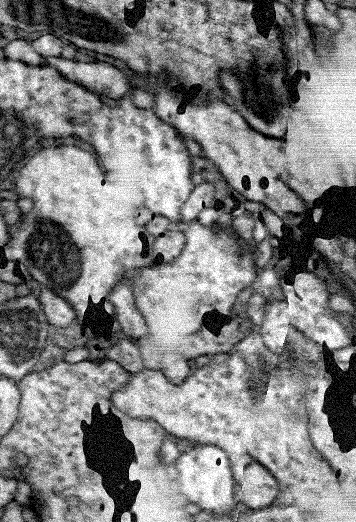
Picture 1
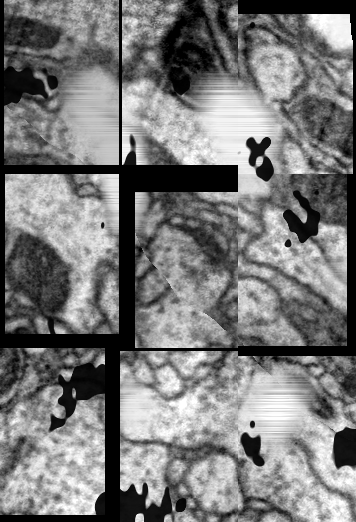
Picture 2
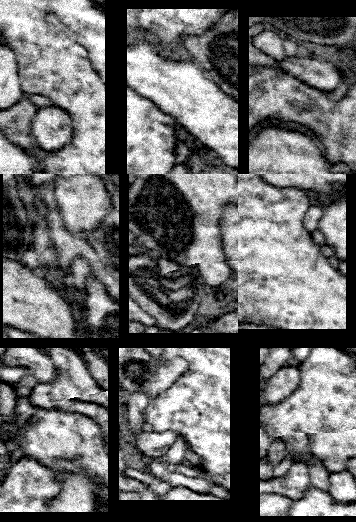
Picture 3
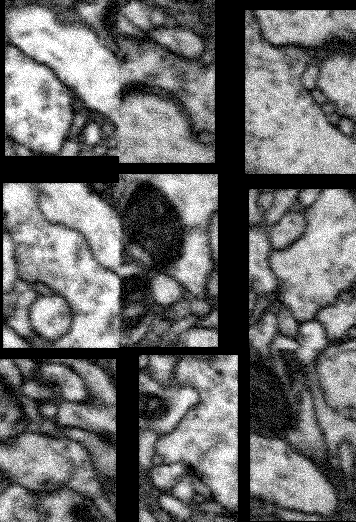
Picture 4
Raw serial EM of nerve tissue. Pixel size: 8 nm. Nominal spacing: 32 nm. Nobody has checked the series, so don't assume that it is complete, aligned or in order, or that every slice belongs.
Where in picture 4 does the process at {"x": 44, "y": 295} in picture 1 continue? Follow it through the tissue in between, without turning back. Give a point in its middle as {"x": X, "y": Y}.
{"x": 166, "y": 291}

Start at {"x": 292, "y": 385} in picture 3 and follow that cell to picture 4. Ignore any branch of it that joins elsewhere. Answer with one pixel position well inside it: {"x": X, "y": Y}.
{"x": 291, "y": 227}

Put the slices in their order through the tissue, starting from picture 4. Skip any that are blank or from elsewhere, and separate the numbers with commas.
4, 3, 2, 1

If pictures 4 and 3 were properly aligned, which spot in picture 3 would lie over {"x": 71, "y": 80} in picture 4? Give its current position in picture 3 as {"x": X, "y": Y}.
{"x": 174, "y": 112}

